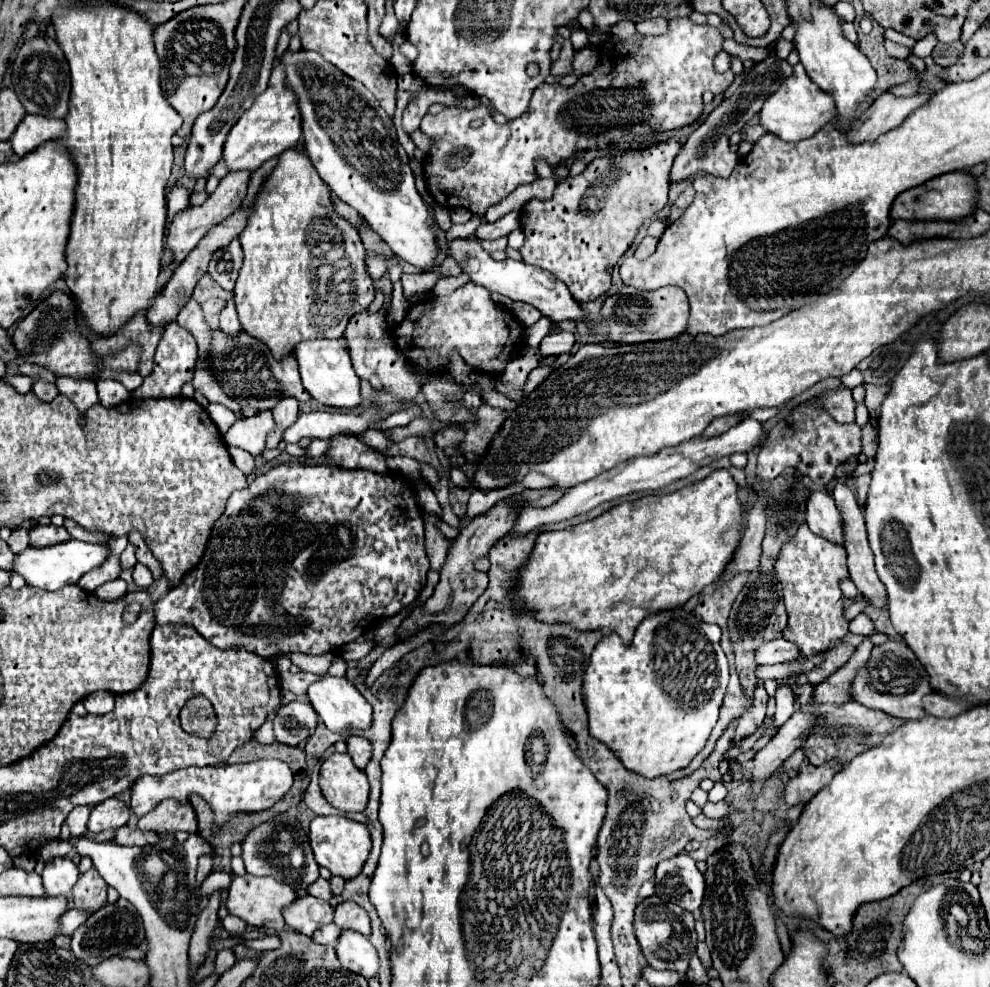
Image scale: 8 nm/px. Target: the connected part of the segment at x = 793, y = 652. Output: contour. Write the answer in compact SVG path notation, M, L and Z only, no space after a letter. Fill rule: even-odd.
M775 638L767 644L761 644L755 652L757 664L779 664L779 662L791 662L797 660L799 652L793 642L787 642L783 638Z

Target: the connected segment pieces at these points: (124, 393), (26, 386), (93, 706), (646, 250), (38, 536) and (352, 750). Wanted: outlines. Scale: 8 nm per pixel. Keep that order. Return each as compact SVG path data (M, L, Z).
M97 380L97 392L99 392L99 400L105 408L119 406L121 402L125 402L131 396L129 390L117 380Z
M5 376L5 380L9 380L21 394L27 394L31 388L33 388L33 384L35 384L35 380L33 378L29 378L29 376L13 376L13 378L9 378L9 376Z
M97 692L97 694L91 694L83 700L85 708L89 714L97 714L97 716L103 716L105 712L113 710L115 708L115 696L109 694L109 692Z
M645 236L643 238L643 242L637 246L637 250L635 250L635 258L637 260L645 260L645 258L649 258L653 252L655 252L657 248L657 238L653 238L653 236Z
M33 526L31 530L31 548L45 548L45 546L53 546L53 544L61 544L65 540L69 540L69 532L61 526Z
M349 736L345 742L347 742L347 754L351 756L351 760L357 764L357 768L365 770L371 758L371 744L359 736Z

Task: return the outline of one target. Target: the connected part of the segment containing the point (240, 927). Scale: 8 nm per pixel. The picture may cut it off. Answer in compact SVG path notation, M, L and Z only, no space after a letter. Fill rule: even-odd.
M235 916L225 918L225 920L223 920L223 926L225 926L225 930L227 930L229 934L241 934L241 932L245 932L245 928L247 928L247 924L245 924L241 918L235 918Z

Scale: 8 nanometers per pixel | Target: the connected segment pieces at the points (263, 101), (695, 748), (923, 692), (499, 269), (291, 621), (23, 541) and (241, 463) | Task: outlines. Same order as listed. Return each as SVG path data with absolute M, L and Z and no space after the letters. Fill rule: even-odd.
M277 64L271 72L267 90L255 98L253 106L231 128L223 148L223 158L229 170L257 170L269 158L279 156L279 152L285 152L287 148L293 148L299 142L299 138L301 138L299 100L295 92L291 92L291 88L287 86L283 66Z
M683 608L647 616L641 626L637 626L629 648L623 646L619 636L605 634L591 654L583 680L583 702L591 736L607 744L627 770L649 780L689 766L689 762L703 750L713 726L717 724L729 682L729 666L719 638L719 626L707 624Z
M887 640L883 644L873 646L871 658L863 668L859 668L855 680L851 680L849 692L853 700L863 706L883 710L893 718L917 720L925 716L925 712L921 710L921 698L931 694L931 684L925 668L909 646L903 640Z
M477 238L451 242L449 256L453 256L463 266L463 270L471 276L471 282L485 286L489 292L499 292L511 300L519 300L519 302L527 302L527 304L535 306L541 312L541 316L549 318L553 324L557 324L561 320L573 320L573 322L585 320L581 304L571 296L569 288L547 270L529 266L529 264L523 264L521 260L511 260L511 258L507 258L503 262L495 262L481 248Z
M289 462L279 464L265 474L257 476L245 490L237 490L231 494L227 502L227 510L219 518L213 528L209 546L201 564L191 570L177 588L171 588L157 604L155 604L155 620L157 624L193 624L197 632L215 644L217 648L231 648L243 646L249 652L259 654L261 658L271 658L275 654L289 654L289 652L303 652L303 654L325 654L325 652L339 652L345 644L363 636L363 632L373 626L379 618L389 618L399 614L405 606L409 606L419 592L425 588L429 558L425 552L425 520L423 510L415 500L415 488L409 484L409 478L397 472L363 472L335 468L329 464L305 464L305 462Z
M15 528L15 530L11 532L7 544L9 544L9 548L11 548L15 554L23 552L25 548L29 548L29 536L27 536L27 530L25 530L25 528Z
M228 446L228 450L235 466L237 466L245 475L255 471L256 462L250 453L230 446Z

